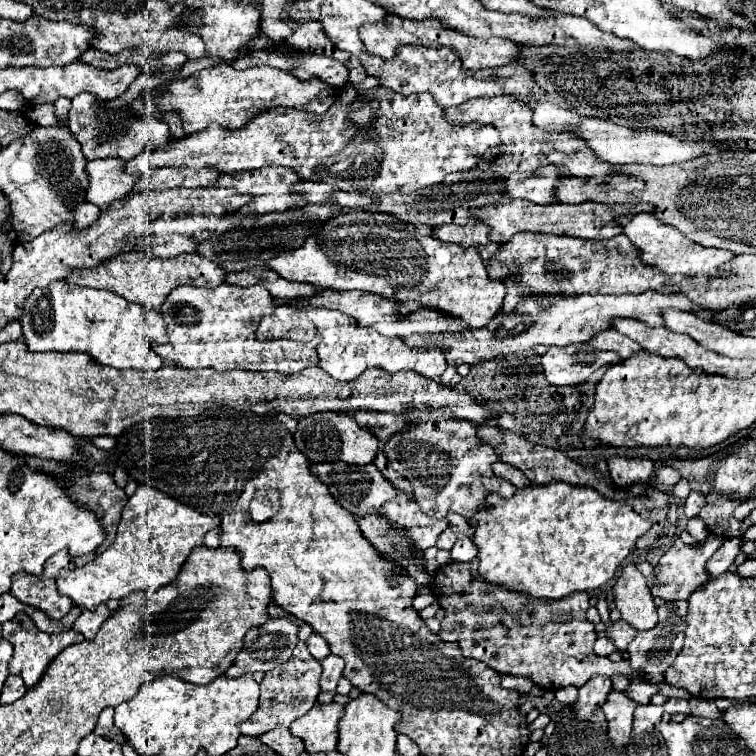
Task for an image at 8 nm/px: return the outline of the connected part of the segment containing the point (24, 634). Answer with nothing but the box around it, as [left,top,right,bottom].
[1,612,83,688]

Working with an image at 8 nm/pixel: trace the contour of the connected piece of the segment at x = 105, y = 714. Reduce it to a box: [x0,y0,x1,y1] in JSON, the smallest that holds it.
[93,708,127,746]

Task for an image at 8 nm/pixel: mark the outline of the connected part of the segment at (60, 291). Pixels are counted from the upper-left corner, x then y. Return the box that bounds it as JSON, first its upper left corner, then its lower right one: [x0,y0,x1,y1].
[21,280,167,370]

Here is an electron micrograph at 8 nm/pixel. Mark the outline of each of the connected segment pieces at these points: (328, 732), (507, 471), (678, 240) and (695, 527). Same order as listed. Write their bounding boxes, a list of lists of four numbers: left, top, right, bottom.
[[291,704,345,754],[493,462,531,488],[623,212,733,276],[687,518,709,542]]

